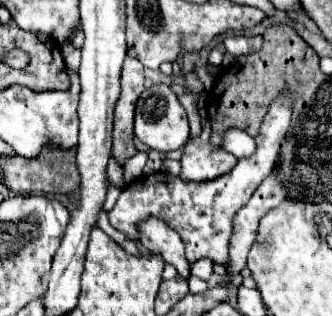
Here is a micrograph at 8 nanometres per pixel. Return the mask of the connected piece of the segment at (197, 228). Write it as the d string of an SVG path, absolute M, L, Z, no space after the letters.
M282 91L272 101L256 137L256 153L252 157L240 159L228 175L204 183L184 183L180 177L158 171L154 175L146 175L132 181L122 189L122 195L118 197L114 209L108 213L110 225L126 233L126 237L138 239L138 233L134 233L134 225L140 219L154 215L158 219L164 219L182 237L186 245L186 259L190 263L208 257L218 265L228 265L228 239L232 237L232 219L236 211L240 211L248 203L262 179L268 177L274 169L280 147L286 139L292 121L292 105L294 99L288 91Z

